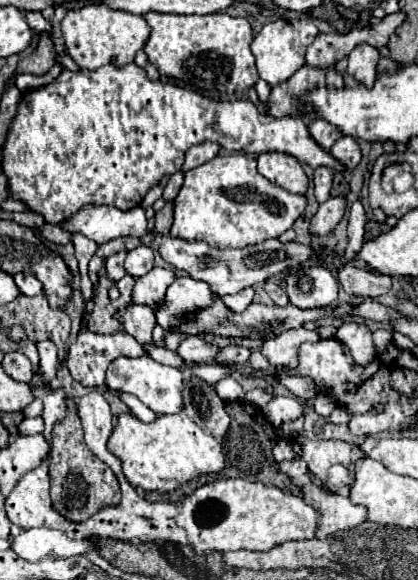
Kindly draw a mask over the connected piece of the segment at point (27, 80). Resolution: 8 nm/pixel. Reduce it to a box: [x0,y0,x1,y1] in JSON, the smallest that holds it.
[16,65,62,93]

